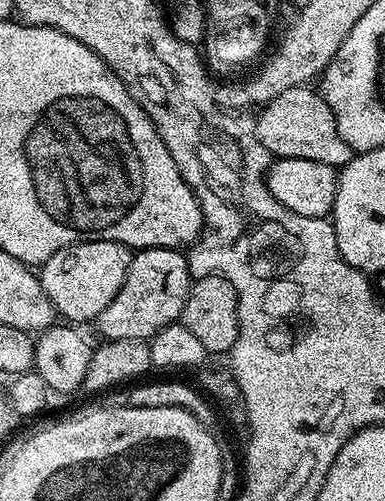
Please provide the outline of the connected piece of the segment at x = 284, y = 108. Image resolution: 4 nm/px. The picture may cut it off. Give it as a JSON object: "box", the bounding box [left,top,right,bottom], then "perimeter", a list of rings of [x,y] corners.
{"box":[256,86,356,170],"perimeter":[[[310,86],[290,88],[272,98],[256,116],[256,131],[258,140],[267,153],[274,158],[304,158],[312,162],[324,162],[336,170],[356,155],[340,138],[340,130],[336,130],[336,118],[324,102],[321,91],[314,92]]]}

